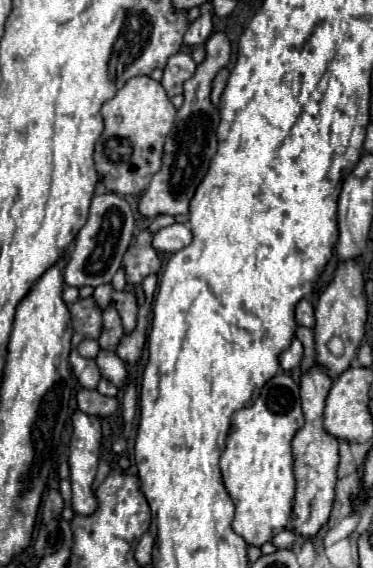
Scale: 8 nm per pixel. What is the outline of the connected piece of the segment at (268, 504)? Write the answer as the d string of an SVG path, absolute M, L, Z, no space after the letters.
M284 371L262 387L252 407L244 407L232 415L220 469L224 487L236 507L232 529L242 535L248 545L262 547L288 525L294 499L292 439L302 425L300 385Z

